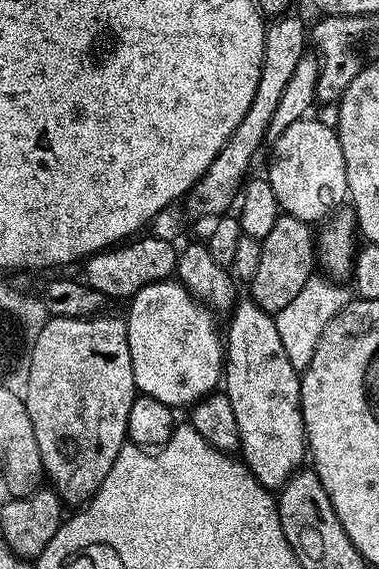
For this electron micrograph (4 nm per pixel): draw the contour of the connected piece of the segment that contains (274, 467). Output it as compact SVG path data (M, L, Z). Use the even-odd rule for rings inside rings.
M241 297L236 300L235 310L229 317L229 335L227 331L223 339L223 394L231 401L239 425L239 455L262 485L280 489L307 459L305 422L301 412L301 377L291 361L287 361L287 353L279 342L276 318L270 312L258 307L252 297Z

